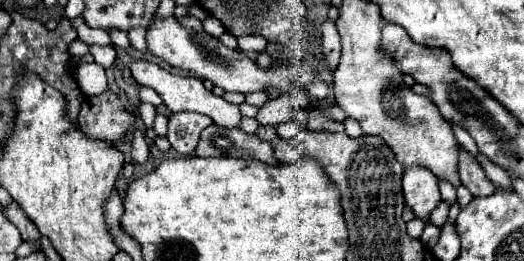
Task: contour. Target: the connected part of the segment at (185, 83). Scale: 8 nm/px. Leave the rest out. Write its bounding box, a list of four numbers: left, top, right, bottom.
[129,59,241,127]

